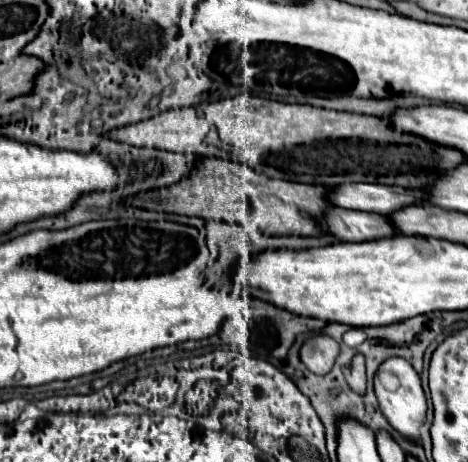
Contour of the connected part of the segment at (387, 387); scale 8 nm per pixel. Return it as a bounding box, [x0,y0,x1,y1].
[374,357,428,441]

